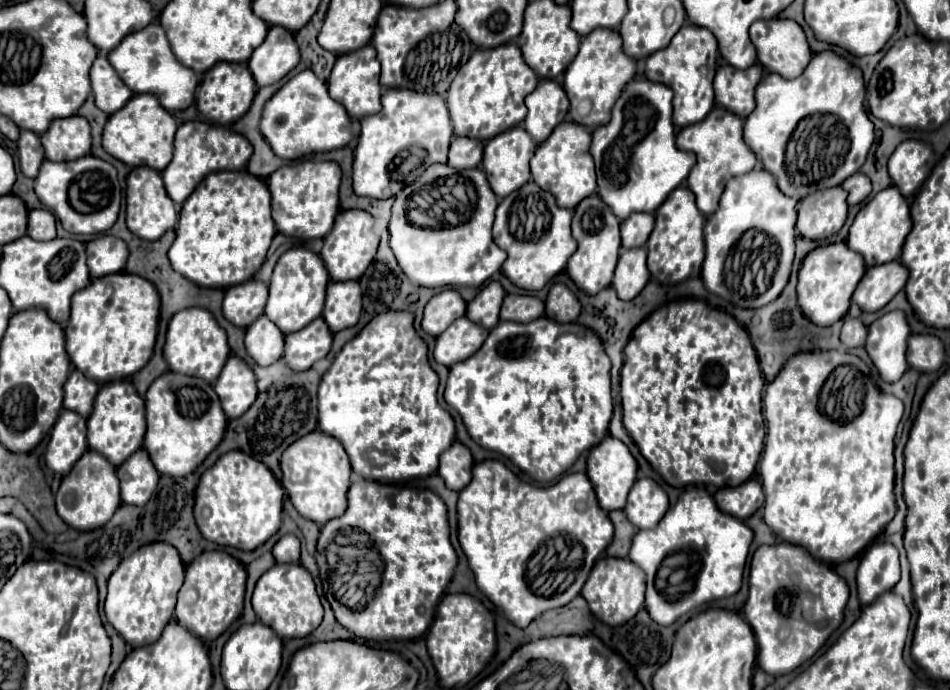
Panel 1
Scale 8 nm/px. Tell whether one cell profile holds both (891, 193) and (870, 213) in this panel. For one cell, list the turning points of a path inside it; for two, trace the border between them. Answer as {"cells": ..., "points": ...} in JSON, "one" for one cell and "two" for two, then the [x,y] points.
{"cells":"one","points":[[878,202]]}

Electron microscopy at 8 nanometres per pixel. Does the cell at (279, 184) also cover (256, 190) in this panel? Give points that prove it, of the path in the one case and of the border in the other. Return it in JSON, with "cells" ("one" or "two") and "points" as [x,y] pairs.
{"cells":"two","points":[[267,180],[267,186],[269,187],[271,193],[271,214],[272,219],[276,224],[277,233]]}

